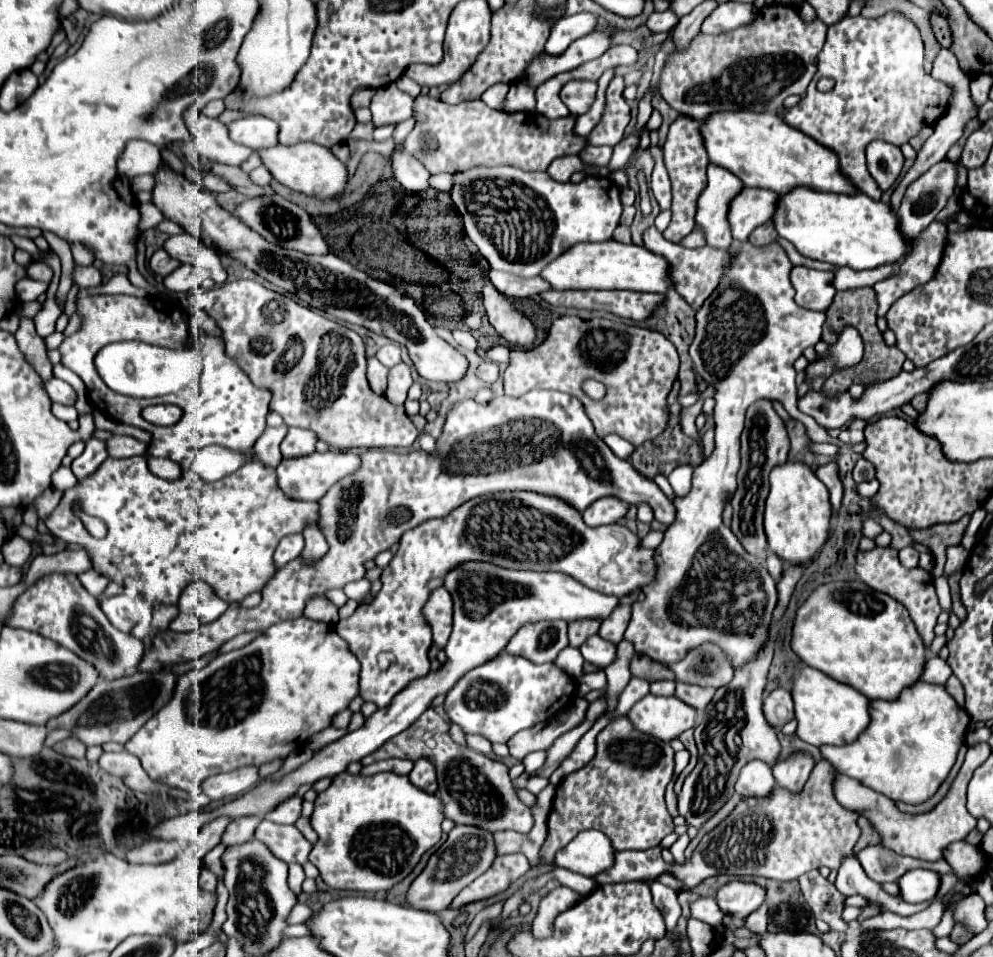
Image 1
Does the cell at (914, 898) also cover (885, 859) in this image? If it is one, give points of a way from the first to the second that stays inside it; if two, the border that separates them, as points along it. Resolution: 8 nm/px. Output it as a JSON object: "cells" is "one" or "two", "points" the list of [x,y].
{"cells":"two","points":[[897,883],[899,881],[899,878],[902,878],[905,872],[914,869],[929,869],[932,871],[937,871],[940,875]]}

